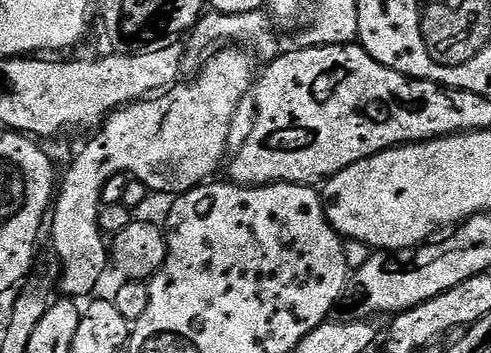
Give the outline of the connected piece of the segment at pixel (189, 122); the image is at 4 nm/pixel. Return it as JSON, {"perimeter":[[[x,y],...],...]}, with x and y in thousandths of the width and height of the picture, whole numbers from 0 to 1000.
{"perimeter":[[[479,127],[456,130],[438,150],[379,229],[358,232],[314,275],[226,317],[210,340],[208,360],[183,385],[187,394],[163,422],[161,442],[138,467],[136,487],[130,496],[126,487],[100,609],[100,654],[104,643],[110,731],[124,759],[116,813],[130,839],[183,839],[183,824],[208,796],[218,756],[222,768],[212,703],[208,711],[193,700],[185,680],[206,654],[206,535],[214,535],[222,501],[257,490],[269,507],[285,507],[301,544],[334,541],[363,555],[424,516],[444,479],[454,436],[458,450],[470,346],[495,278],[501,269],[505,278],[513,255],[523,187],[501,142]]]}

